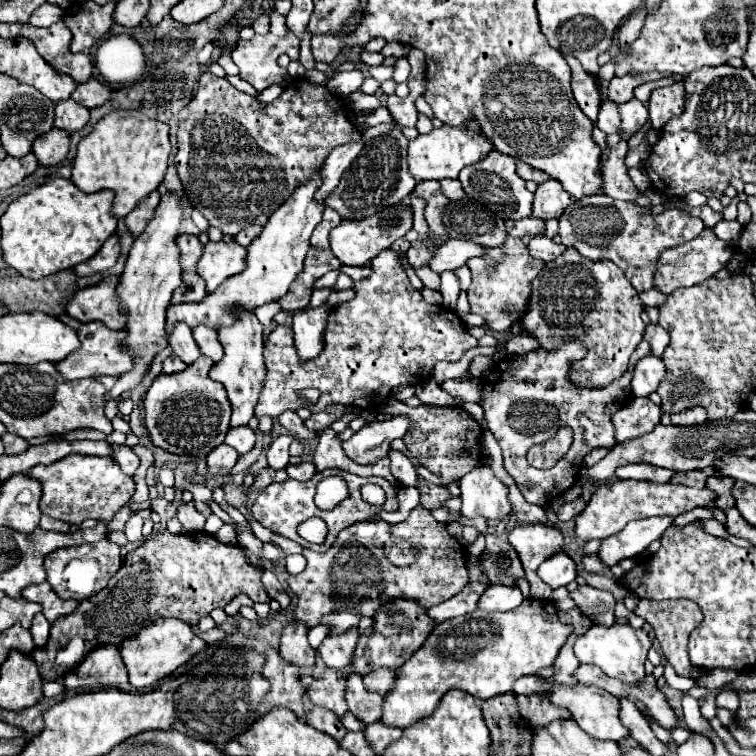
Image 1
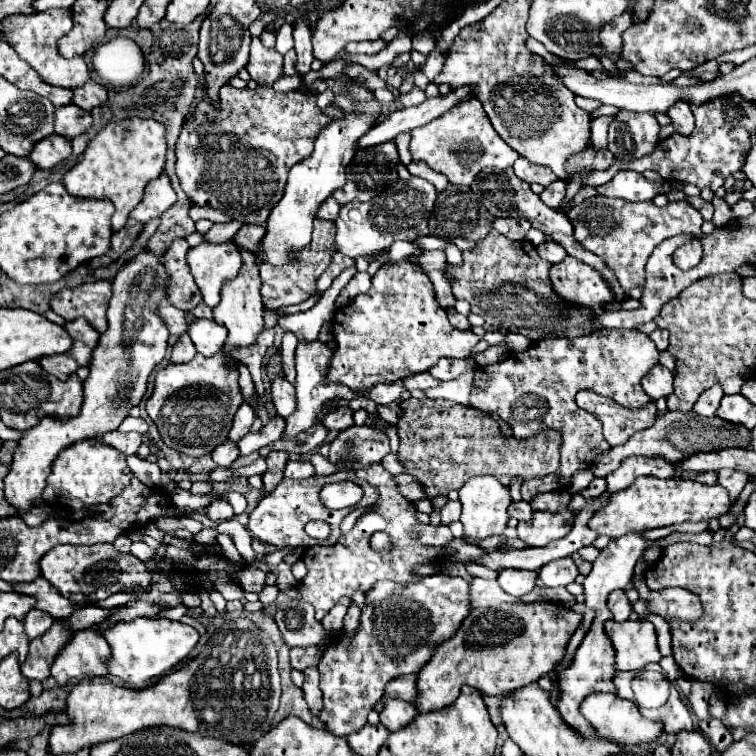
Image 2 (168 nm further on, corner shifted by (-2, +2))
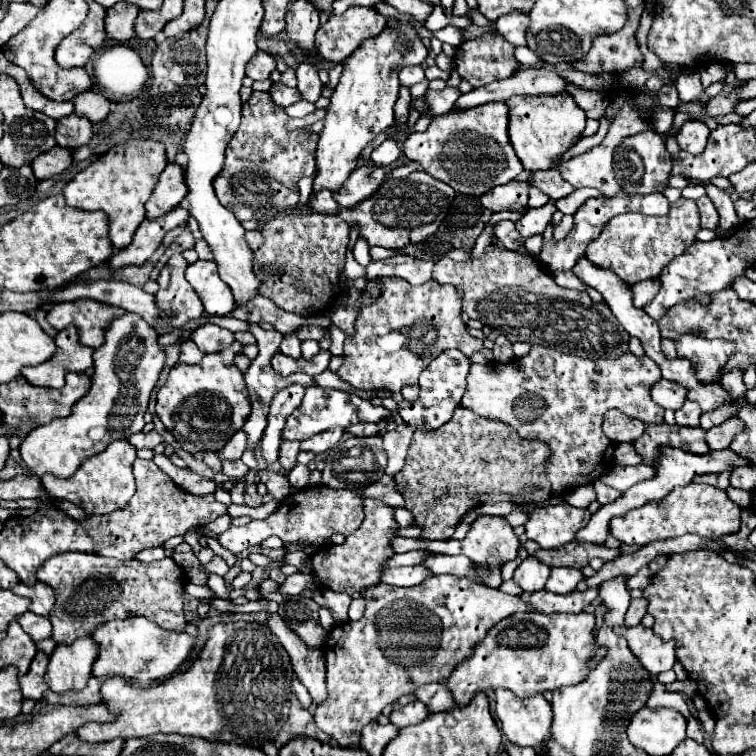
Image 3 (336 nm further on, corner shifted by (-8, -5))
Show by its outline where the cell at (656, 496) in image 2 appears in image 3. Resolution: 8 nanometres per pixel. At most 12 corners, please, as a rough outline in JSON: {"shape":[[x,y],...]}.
{"shape":[[710,485],[676,487],[610,521],[626,545],[740,529],[740,507]]}

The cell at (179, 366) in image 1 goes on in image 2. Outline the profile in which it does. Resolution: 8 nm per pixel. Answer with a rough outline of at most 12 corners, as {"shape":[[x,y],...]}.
{"shape":[[182,334],[172,348],[172,362],[190,362],[196,348],[188,334]]}

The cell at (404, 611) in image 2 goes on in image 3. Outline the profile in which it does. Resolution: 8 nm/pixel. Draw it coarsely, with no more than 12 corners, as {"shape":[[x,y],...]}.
{"shape":[[454,575],[368,587],[324,645],[340,747],[532,609]]}

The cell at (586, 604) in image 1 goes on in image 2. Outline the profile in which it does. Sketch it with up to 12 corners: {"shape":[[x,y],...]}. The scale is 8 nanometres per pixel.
{"shape":[[614,590],[608,608],[616,622],[628,620],[632,606],[624,590]]}

